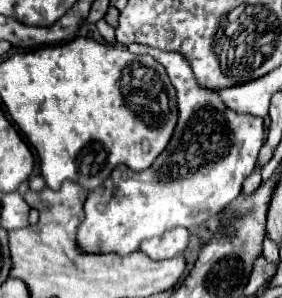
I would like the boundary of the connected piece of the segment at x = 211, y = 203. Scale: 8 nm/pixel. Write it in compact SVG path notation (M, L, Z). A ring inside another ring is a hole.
M128 44L126 48L134 54L150 54L166 68L178 96L178 124L168 146L150 168L134 172L124 164L116 166L110 176L94 192L90 192L84 204L86 218L78 230L78 246L88 252L116 252L120 256L132 254L140 246L140 242L160 236L170 228L182 226L190 230L204 224L210 216L218 214L224 206L228 206L234 198L240 196L242 182L252 174L260 146L264 144L264 118L252 114L232 114L222 102L218 90L202 88L196 82L192 66L188 66L190 62L184 54L152 48L146 44Z

